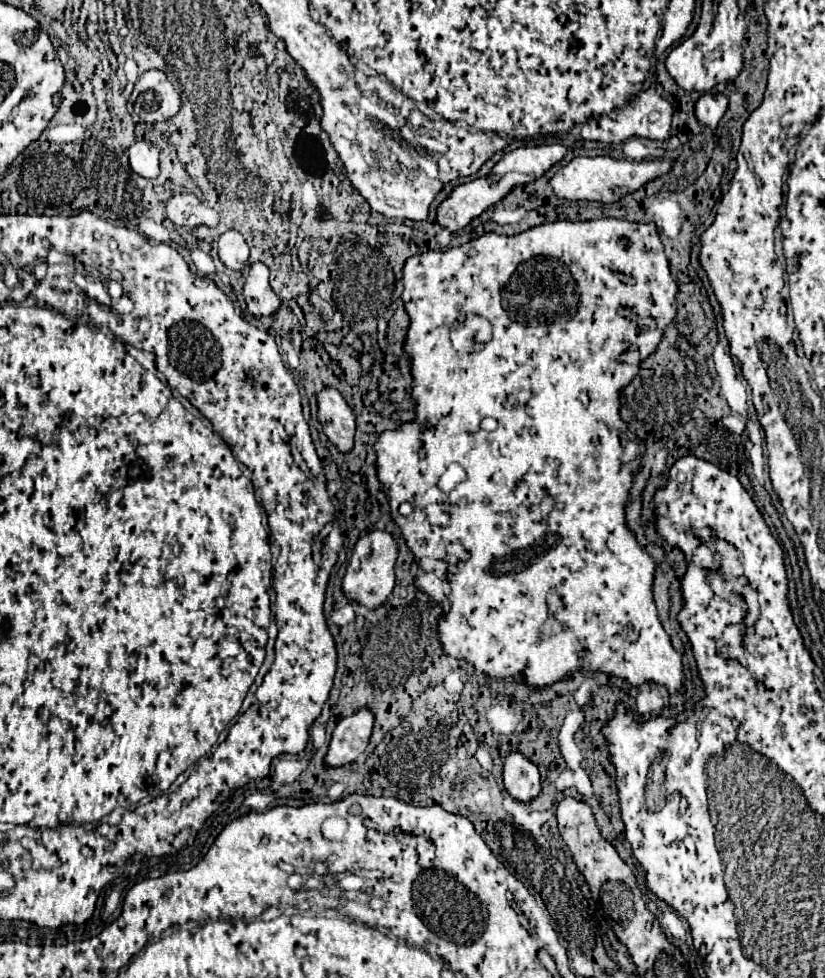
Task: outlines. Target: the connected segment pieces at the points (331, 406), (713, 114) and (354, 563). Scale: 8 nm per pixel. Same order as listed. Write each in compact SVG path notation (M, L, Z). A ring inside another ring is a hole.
M324 388L318 394L318 420L328 440L340 450L350 452L354 448L354 412L344 402L338 390Z
M702 94L696 102L696 118L708 128L716 128L728 108L728 98L724 94Z
M374 530L368 536L360 536L360 540L354 546L352 558L348 562L346 576L342 580L342 592L346 594L346 598L356 602L356 604L362 604L370 610L380 608L386 602L392 588L394 588L394 562L396 562L396 556L398 556L398 548L396 548L394 538L388 532Z

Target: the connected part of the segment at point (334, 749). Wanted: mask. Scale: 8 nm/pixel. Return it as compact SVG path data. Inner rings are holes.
M360 710L348 718L342 718L332 732L330 746L324 756L324 766L338 768L356 762L368 746L372 724L374 718L370 710Z

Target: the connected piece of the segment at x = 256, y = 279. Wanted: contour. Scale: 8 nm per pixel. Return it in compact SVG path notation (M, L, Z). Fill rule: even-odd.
M256 262L250 266L250 274L244 284L244 296L248 310L256 316L272 316L280 310L280 298L278 294L270 288L268 282L268 266L262 262Z

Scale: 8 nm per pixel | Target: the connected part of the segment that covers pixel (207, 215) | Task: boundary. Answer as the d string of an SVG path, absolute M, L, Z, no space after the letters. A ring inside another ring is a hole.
M194 194L172 196L166 204L166 212L168 212L168 218L176 226L206 224L212 228L218 224L218 214L212 208L208 208L206 204L202 204Z

